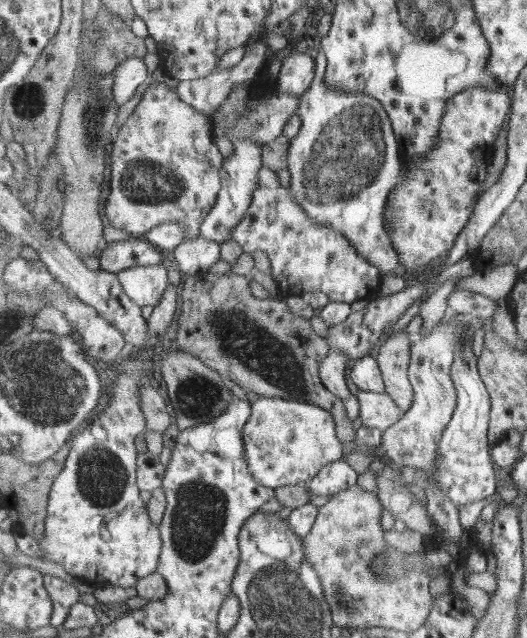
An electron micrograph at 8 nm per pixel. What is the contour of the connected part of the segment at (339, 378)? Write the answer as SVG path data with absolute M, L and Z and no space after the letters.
M330 350L330 354L322 361L320 367L320 376L324 386L332 391L332 394L342 398L342 401L346 401L350 396L350 388L346 384L346 374L344 374L348 368L346 364L348 364L348 355Z

